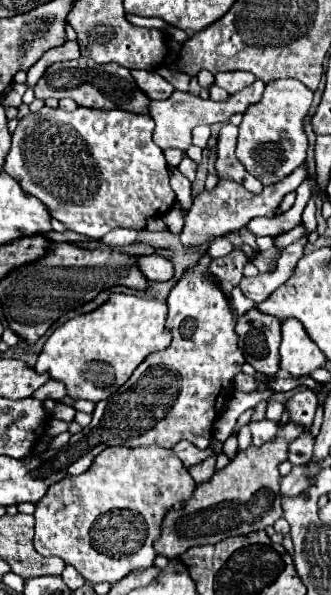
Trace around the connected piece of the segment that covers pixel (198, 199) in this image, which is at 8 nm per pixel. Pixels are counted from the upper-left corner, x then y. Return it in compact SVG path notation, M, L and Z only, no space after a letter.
M303 166L297 172L293 172L293 176L287 176L287 180L281 180L281 184L277 184L273 188L263 188L261 194L247 192L235 180L229 180L229 178L219 180L219 184L213 190L203 190L193 198L195 200L193 208L185 216L185 226L183 226L183 232L181 232L181 244L185 248L199 248L205 242L211 242L213 238L225 236L233 230L235 232L241 230L255 216L271 216L275 212L275 208L281 204L283 196L287 192L293 192L305 180L305 176L307 176L307 170Z

